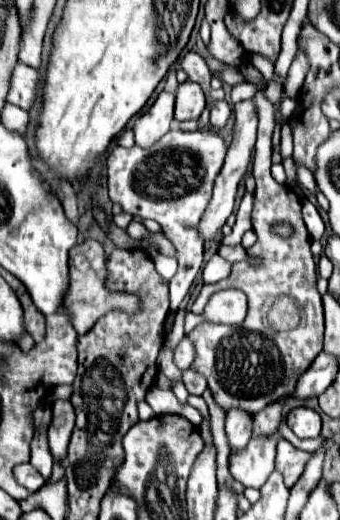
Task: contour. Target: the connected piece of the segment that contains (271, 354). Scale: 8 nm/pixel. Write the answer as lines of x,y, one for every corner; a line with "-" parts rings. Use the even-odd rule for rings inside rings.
244,64
240,68
246,82
258,86
254,100
258,112
258,140
254,152
254,166
252,174
256,178
254,190
254,210
252,210
252,228
258,236
256,244
246,250
248,256
262,258
262,266
254,268
246,260
232,264
232,274
218,282
218,284
204,284
198,298
192,304
194,314
202,314
204,306
212,292
224,288
238,288
248,296
248,316
240,326
226,326
226,324
212,324
204,322
196,326
188,338
194,342
196,360
192,368
198,368
208,380
208,388
214,394
214,400
222,406
224,412
230,408
246,408
248,412
256,414
274,398
290,396
302,372
312,364
312,360
322,352
322,338
324,338
324,308
322,296
316,290
316,264
310,252
310,234
302,220
302,204
296,192
286,186
278,184
270,176
270,154
272,154
272,134
274,134
274,106
264,96
264,78
252,66
-
274,222
288,222
292,226
292,236
282,238
272,234
-
278,296
290,296
302,308
302,322
296,330
290,332
274,332
266,320
266,314
272,302

